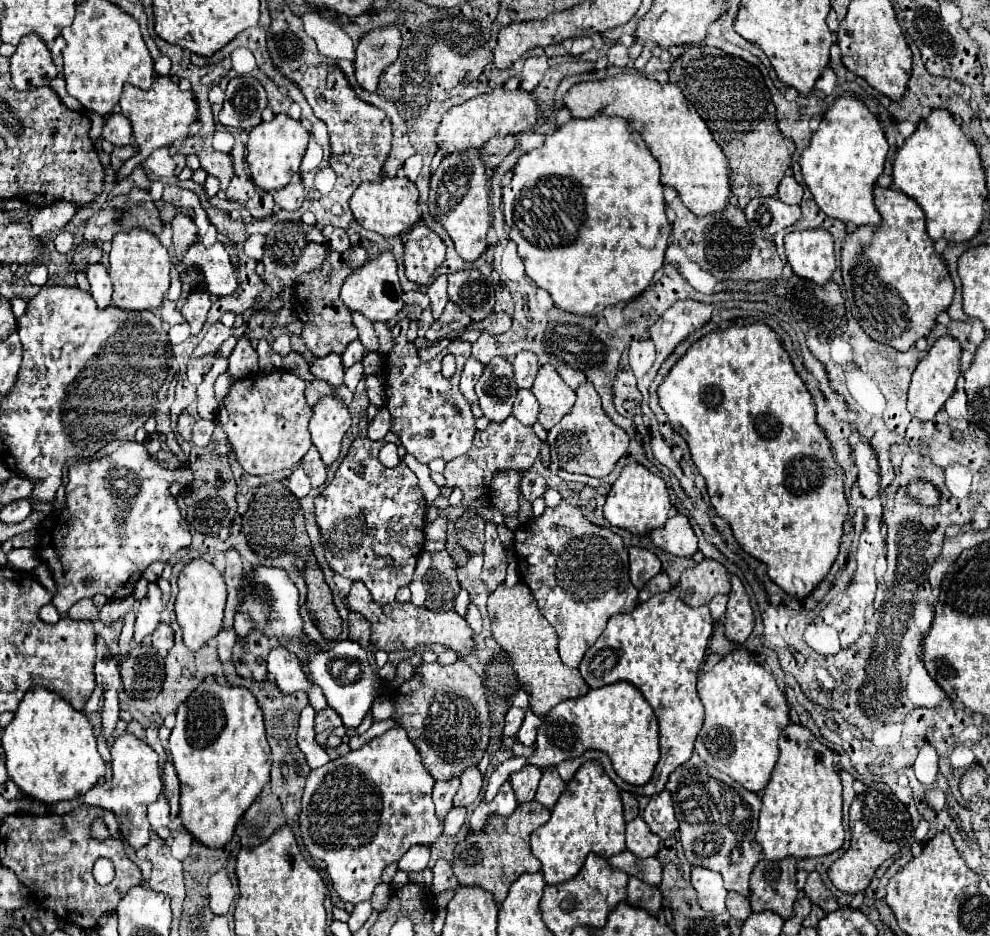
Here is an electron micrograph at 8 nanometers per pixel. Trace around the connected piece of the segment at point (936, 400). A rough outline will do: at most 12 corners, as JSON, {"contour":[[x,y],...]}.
{"contour":[[945,334],[917,364],[907,410],[933,420],[955,392],[961,346]]}

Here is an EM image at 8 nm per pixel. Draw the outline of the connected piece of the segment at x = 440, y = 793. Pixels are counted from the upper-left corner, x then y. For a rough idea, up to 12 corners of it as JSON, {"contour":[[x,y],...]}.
{"contour":[[459,780],[435,782],[433,802],[437,816],[445,818],[451,810]]}

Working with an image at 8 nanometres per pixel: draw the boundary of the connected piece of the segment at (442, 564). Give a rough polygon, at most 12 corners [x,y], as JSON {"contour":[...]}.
{"contour":[[447,550],[423,578],[429,610],[453,610],[461,590]]}

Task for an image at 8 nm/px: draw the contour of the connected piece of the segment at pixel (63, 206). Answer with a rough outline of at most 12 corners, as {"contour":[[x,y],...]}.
{"contour":[[73,202],[39,208],[31,236],[61,230],[77,212]]}

